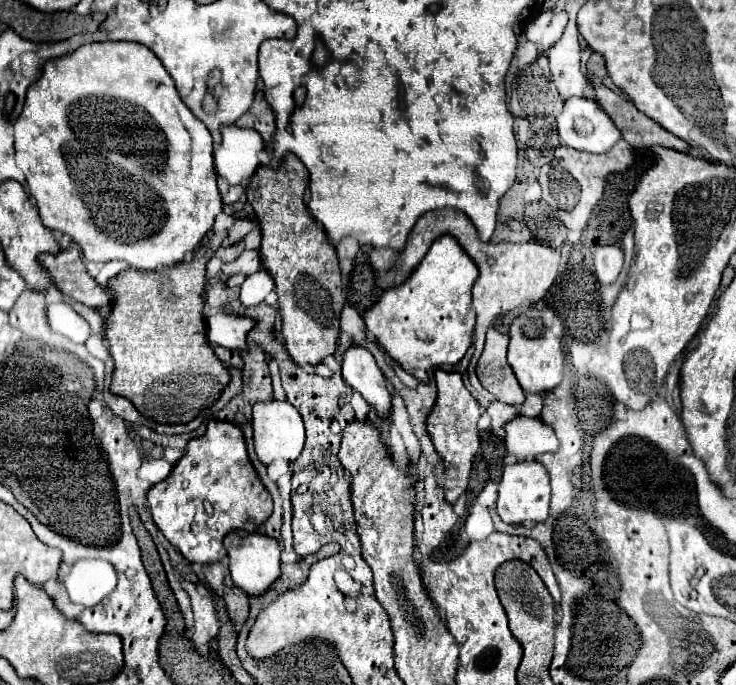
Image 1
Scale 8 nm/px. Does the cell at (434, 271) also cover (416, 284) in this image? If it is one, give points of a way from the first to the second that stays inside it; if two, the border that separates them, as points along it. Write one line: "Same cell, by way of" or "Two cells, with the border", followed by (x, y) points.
Same cell, by way of (423, 277)

